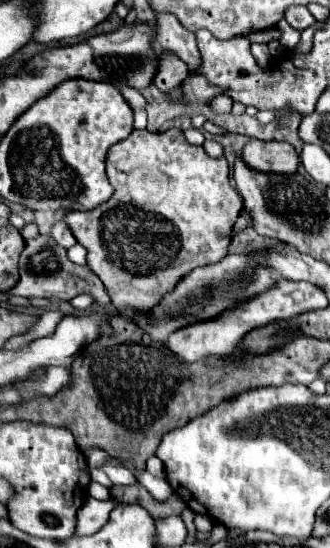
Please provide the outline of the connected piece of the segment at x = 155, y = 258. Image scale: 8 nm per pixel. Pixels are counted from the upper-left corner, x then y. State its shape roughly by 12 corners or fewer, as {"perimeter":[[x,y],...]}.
{"perimeter":[[180,129],[110,147],[64,223],[116,309],[228,255],[228,161]]}

